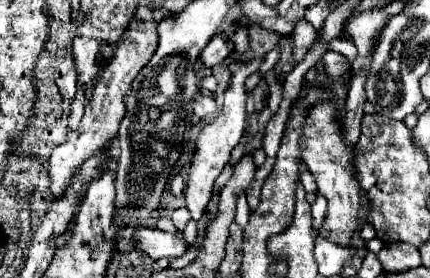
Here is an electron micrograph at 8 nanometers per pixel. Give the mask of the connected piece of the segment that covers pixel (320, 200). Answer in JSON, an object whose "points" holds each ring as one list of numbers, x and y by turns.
{"points":[[318,195,318,197,316,197,316,200,311,205,311,212,313,227,314,229,319,229,325,220,326,214,326,199,324,199,322,195]]}

